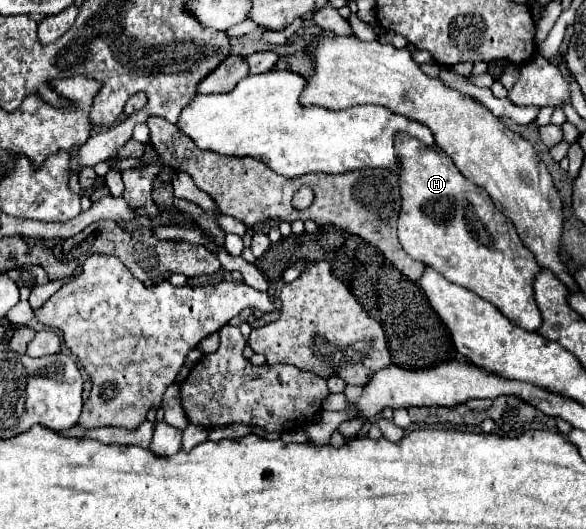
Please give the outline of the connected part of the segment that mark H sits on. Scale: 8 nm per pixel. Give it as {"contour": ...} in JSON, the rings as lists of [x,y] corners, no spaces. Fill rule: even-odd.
{"contour":[[[397,133],[395,137],[395,155],[399,159],[397,177],[401,191],[401,209],[397,219],[397,235],[403,249],[423,265],[433,267],[451,283],[475,291],[479,297],[491,301],[513,325],[519,325],[527,331],[537,331],[541,325],[541,313],[533,297],[533,275],[539,273],[539,265],[531,251],[519,239],[515,227],[505,215],[493,205],[487,191],[471,183],[461,175],[451,157],[439,147],[425,147],[419,139]]]}

